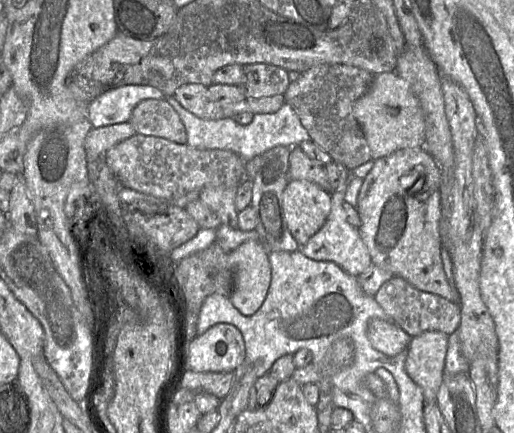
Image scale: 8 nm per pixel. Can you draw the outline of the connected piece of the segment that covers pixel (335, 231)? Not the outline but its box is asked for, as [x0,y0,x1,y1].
[299,187,373,277]

